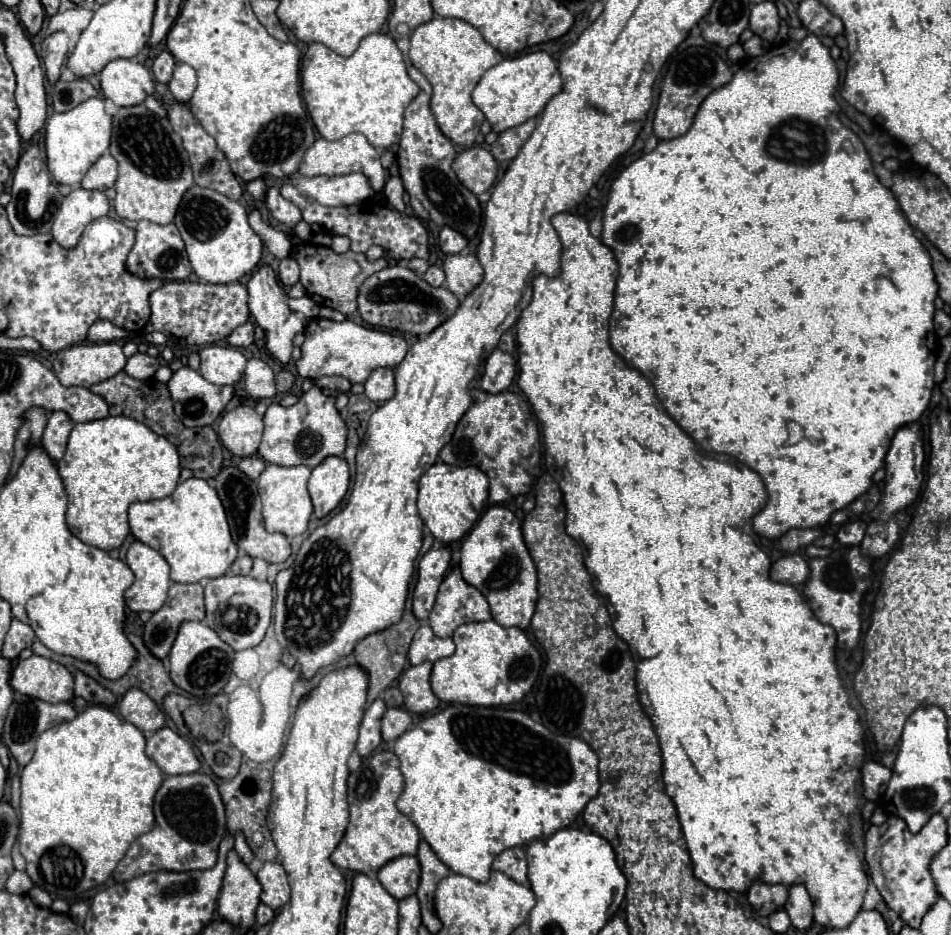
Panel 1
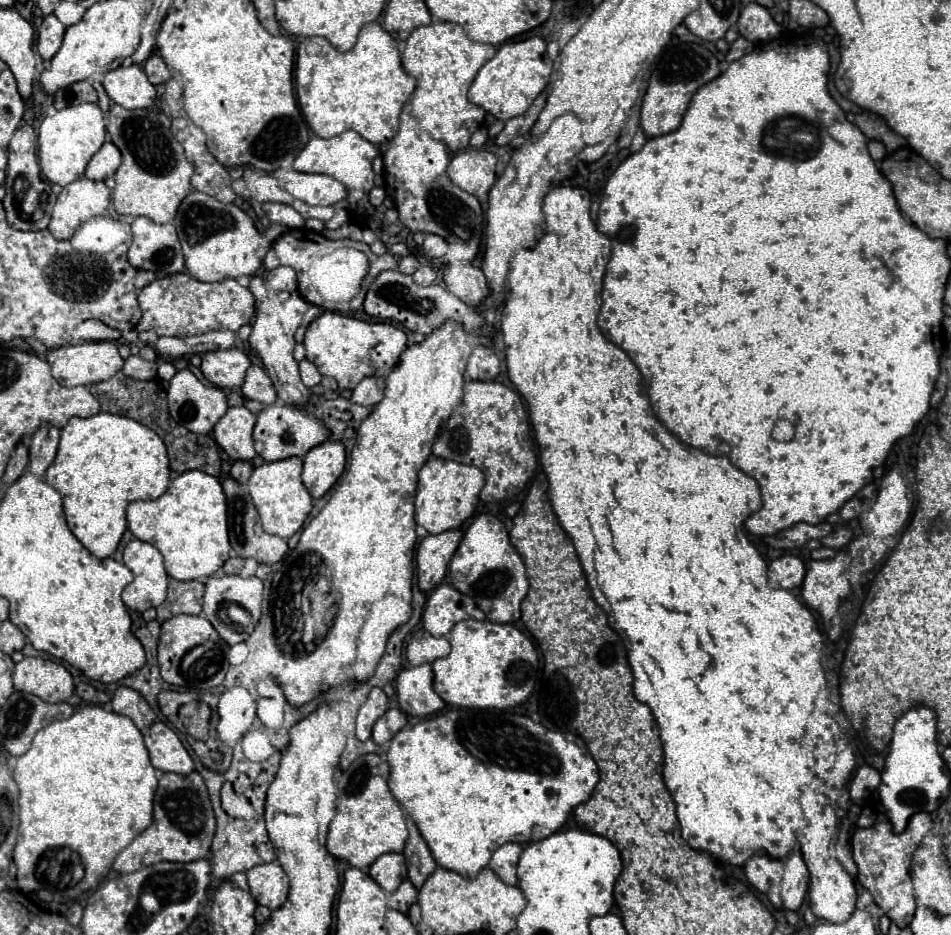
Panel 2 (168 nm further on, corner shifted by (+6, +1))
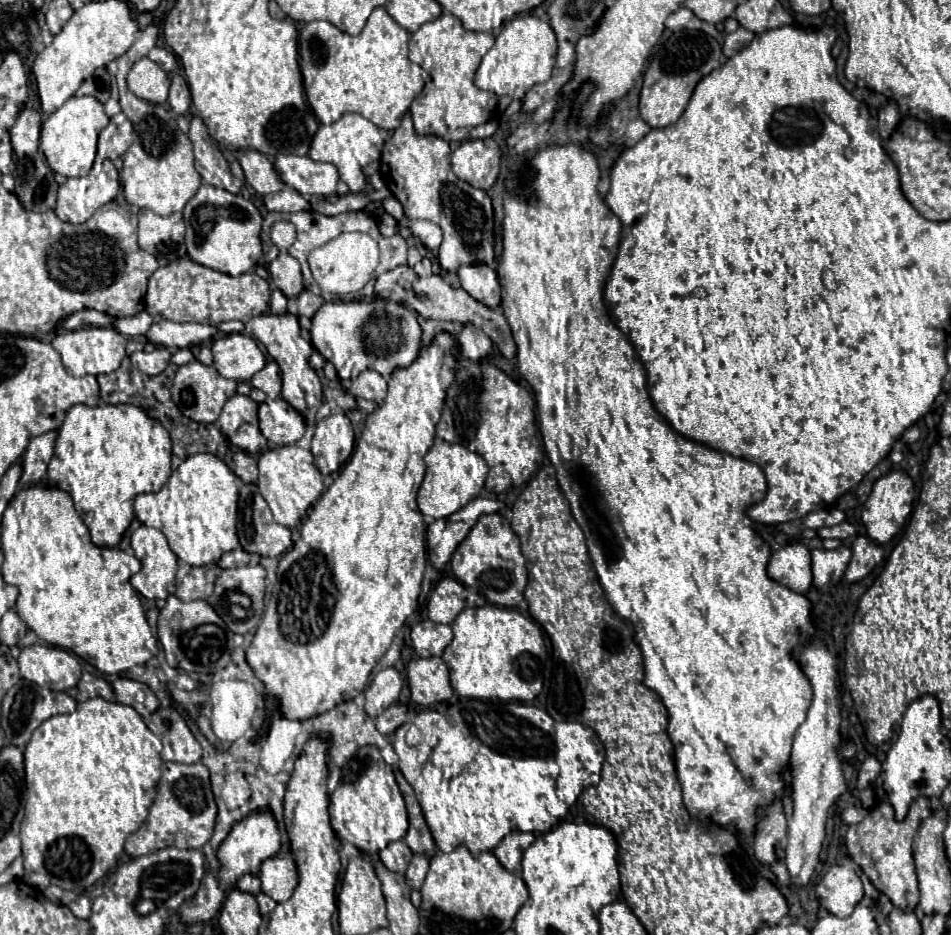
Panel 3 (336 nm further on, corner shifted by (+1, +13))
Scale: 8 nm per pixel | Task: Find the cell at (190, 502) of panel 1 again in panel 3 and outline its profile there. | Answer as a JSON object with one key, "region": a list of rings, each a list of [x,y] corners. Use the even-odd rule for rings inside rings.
{"region":[[[197,453],[197,455],[189,455],[179,465],[179,469],[171,473],[167,485],[159,493],[137,495],[135,497],[135,515],[143,525],[155,527],[165,535],[171,551],[177,555],[179,561],[193,565],[193,567],[201,567],[201,565],[219,561],[219,557],[223,553],[233,551],[239,545],[237,529],[235,529],[237,499],[239,499],[239,489],[237,489],[235,473],[231,473],[231,469],[219,457],[215,457],[211,453]]]}

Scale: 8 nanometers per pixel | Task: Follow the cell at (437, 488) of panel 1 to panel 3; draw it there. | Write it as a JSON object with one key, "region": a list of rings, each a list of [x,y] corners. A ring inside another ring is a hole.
{"region":[[[435,441],[433,447],[425,453],[425,465],[427,473],[425,479],[417,491],[417,507],[421,515],[433,517],[433,519],[443,519],[449,517],[451,513],[459,511],[463,505],[467,505],[471,499],[479,497],[489,467],[481,455],[469,451],[465,445],[457,443],[447,443],[447,441]]]}

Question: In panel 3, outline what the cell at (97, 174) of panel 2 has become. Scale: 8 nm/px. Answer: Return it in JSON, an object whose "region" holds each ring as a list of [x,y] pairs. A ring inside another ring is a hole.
{"region":[[[119,113],[117,117],[111,117],[109,125],[101,131],[97,155],[101,159],[115,161],[117,157],[125,155],[129,143],[133,143],[133,125],[125,113]]]}

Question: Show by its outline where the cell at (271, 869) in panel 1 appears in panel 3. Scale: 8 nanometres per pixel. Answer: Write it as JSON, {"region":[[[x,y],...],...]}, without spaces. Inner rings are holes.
{"region":[[[277,855],[263,861],[259,879],[261,879],[261,891],[265,895],[269,895],[277,903],[287,901],[299,883],[295,859]]]}

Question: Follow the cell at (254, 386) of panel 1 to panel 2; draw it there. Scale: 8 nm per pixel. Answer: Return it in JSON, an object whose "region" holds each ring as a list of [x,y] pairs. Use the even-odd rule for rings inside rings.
{"region":[[[258,365],[248,367],[240,391],[242,391],[242,395],[246,399],[256,399],[256,401],[260,401],[264,405],[270,405],[270,403],[276,401],[276,391],[272,387],[272,381],[266,375],[266,371],[262,367],[258,367]]]}

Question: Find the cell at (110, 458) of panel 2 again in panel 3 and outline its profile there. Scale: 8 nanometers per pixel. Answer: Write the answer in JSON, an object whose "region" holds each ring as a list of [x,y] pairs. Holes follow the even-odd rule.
{"region":[[[75,405],[69,409],[61,429],[57,431],[55,455],[49,461],[47,485],[71,495],[75,511],[89,527],[91,541],[99,547],[119,545],[125,529],[133,519],[133,499],[141,493],[157,493],[169,479],[172,468],[172,441],[159,421],[147,417],[131,405]]]}

